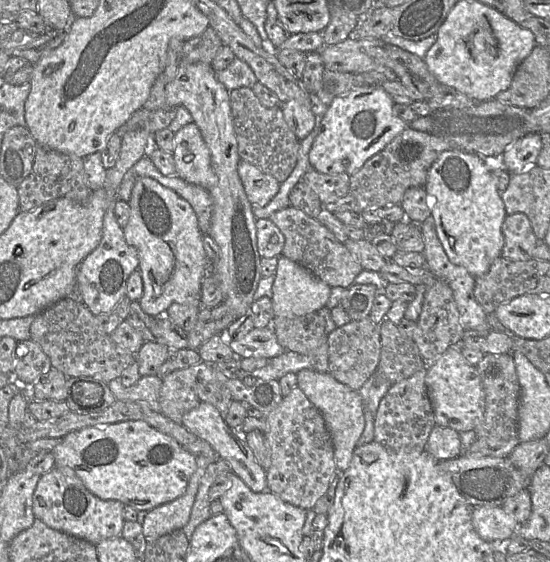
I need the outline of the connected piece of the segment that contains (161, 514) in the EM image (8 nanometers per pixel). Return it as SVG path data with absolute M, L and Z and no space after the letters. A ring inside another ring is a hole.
M196 457L196 470L191 476L185 493L177 499L149 510L142 524L147 540L154 540L173 531L182 529L189 521L198 485L206 468L217 459Z

